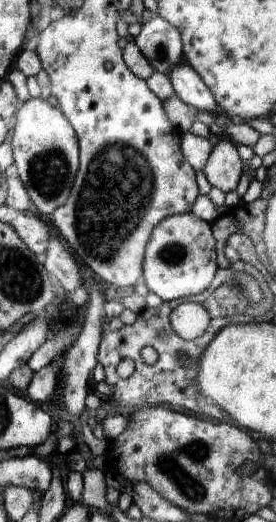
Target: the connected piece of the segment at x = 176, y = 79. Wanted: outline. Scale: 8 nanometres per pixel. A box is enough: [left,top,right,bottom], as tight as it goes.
[168,61,219,113]

